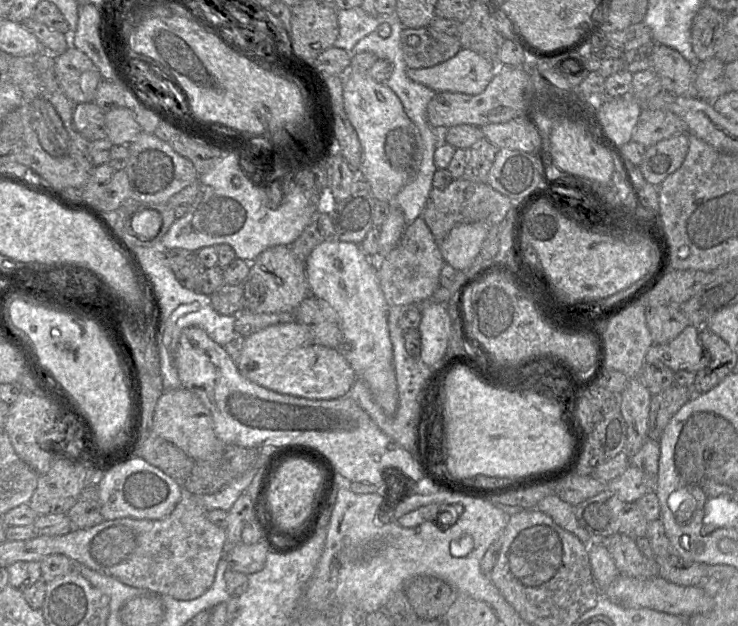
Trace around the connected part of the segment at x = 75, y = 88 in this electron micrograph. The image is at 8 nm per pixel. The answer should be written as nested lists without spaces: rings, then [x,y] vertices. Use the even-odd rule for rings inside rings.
[[[76,47],[55,54],[55,76],[60,89],[74,104],[93,102],[102,80],[97,67]]]

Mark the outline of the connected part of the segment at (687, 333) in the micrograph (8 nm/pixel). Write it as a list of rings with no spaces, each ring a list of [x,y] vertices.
[[[688,325],[675,339],[653,344],[646,353],[645,365],[665,365],[672,371],[698,372],[709,364],[709,354],[699,340],[700,328]]]

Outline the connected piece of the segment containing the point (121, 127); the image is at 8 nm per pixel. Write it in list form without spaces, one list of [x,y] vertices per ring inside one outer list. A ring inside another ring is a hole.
[[[117,108],[104,114],[106,136],[112,145],[128,145],[140,132],[130,108]]]

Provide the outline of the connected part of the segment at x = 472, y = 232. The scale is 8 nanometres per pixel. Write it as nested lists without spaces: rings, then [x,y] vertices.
[[[481,222],[463,223],[453,227],[448,235],[441,242],[438,242],[444,262],[457,271],[467,270],[478,256],[489,227],[491,226]]]

